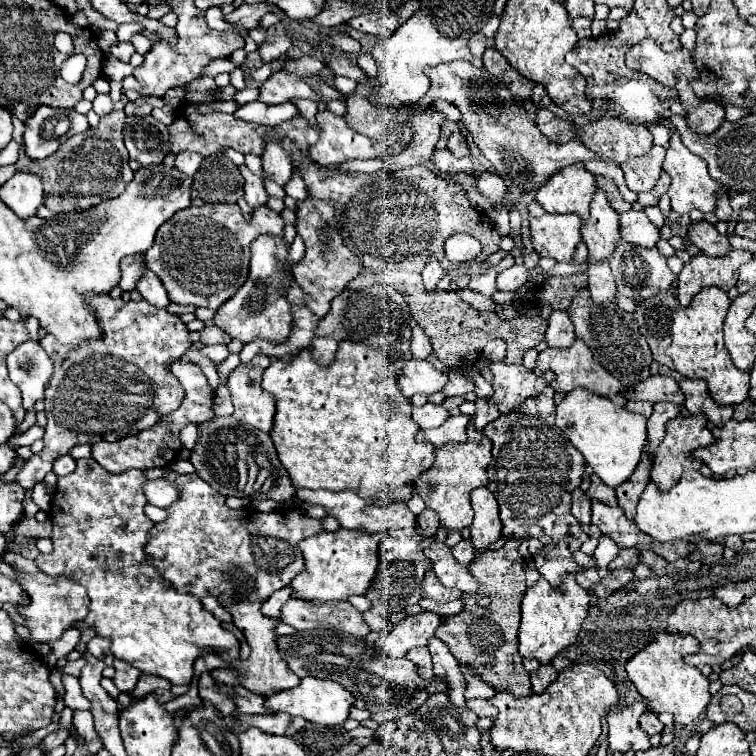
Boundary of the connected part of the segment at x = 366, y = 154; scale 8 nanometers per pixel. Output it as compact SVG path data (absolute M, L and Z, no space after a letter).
M329 110L317 114L319 122L319 140L309 148L309 156L319 166L335 166L347 160L367 160L367 158L381 158L401 152L405 146L395 142L391 146L373 144L363 134L351 130L343 116L333 116Z

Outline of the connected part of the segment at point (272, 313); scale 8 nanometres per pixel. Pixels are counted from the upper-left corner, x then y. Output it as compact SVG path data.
M259 236L253 244L251 244L251 266L249 266L249 278L247 282L235 292L235 296L231 296L231 300L227 300L225 304L219 306L219 310L215 312L215 326L223 328L223 332L227 332L231 338L241 340L241 342L251 342L255 338L273 342L273 344L281 344L289 338L289 332L293 328L293 318L291 318L291 304L287 302L287 298L281 296L279 286L283 284L285 288L291 282L291 274L279 268L285 260L287 260L289 252L285 248L283 238L277 236Z

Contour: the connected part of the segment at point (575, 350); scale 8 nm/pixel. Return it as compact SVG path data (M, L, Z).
M575 340L575 344L569 350L545 350L545 352L541 352L537 358L534 372L540 376L547 370L551 370L555 374L551 388L559 394L569 394L575 388L587 388L593 394L601 394L603 398L609 398L617 406L623 406L627 402L623 396L625 386L617 378L613 378L599 362L593 360L591 350L583 344L583 340Z

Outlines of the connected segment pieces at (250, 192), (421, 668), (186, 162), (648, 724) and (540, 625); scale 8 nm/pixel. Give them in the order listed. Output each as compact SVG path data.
M241 168L241 174L245 178L245 200L251 208L261 208L261 206L267 206L267 200L269 200L269 194L265 192L263 188L263 182L261 178L257 178L253 172L249 172L249 168Z
M413 648L409 650L407 658L411 662L415 662L417 666L417 674L425 680L431 680L433 678L433 670L431 670L431 656L429 656L429 650L427 648Z
M181 152L181 154L177 154L177 158L175 158L175 168L179 168L183 174L187 174L187 176L193 176L197 170L199 170L199 166L201 166L201 156L199 154L195 154L195 152Z
M647 710L647 712L641 716L641 728L643 728L643 732L647 732L649 736L653 736L653 734L661 734L665 726L659 722L657 714L653 714L653 712Z
M565 576L563 592L555 592L547 584L547 580L539 578L539 582L525 592L523 602L521 602L521 626L519 626L519 654L521 654L521 658L533 658L533 660L539 660L539 664L549 664L561 650L575 644L575 640L581 632L581 624L583 624L587 610L589 610L589 600L591 600L591 594L585 592L575 582L575 576Z

